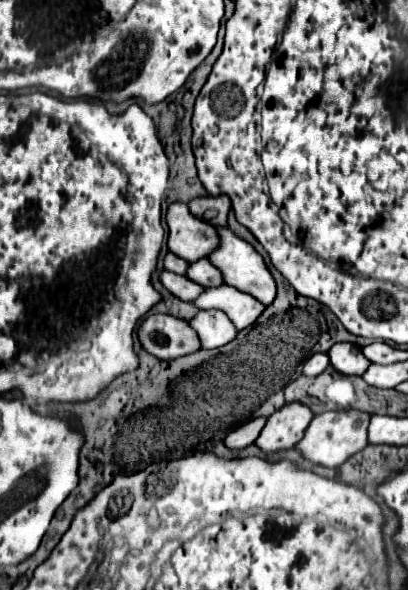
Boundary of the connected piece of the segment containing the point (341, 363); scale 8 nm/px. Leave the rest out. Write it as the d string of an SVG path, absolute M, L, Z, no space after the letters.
M336 343L328 351L328 357L332 367L342 375L362 375L370 367L368 359L362 355L362 349L352 343Z

